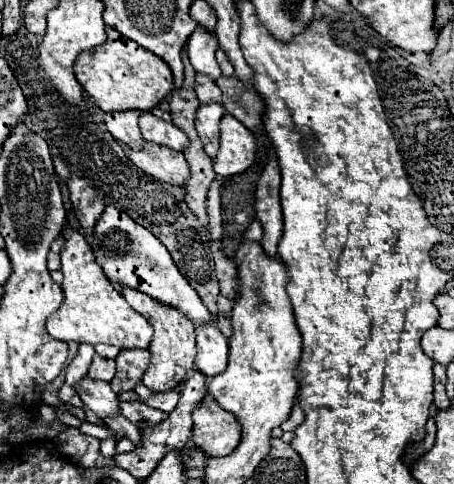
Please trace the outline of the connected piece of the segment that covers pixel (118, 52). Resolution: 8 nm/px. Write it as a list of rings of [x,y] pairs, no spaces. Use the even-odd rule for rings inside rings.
[[[107,28],[107,42],[103,46],[77,58],[75,74],[83,90],[93,96],[95,104],[103,112],[153,110],[173,90],[173,72],[169,64],[149,50],[137,46],[137,42],[117,34],[113,28]]]

